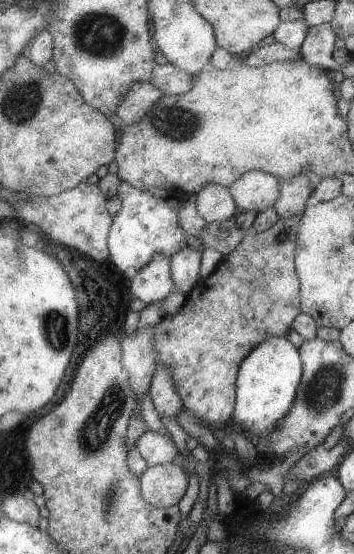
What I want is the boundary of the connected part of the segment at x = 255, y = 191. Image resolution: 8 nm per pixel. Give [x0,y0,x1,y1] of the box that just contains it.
[227,170,280,212]

